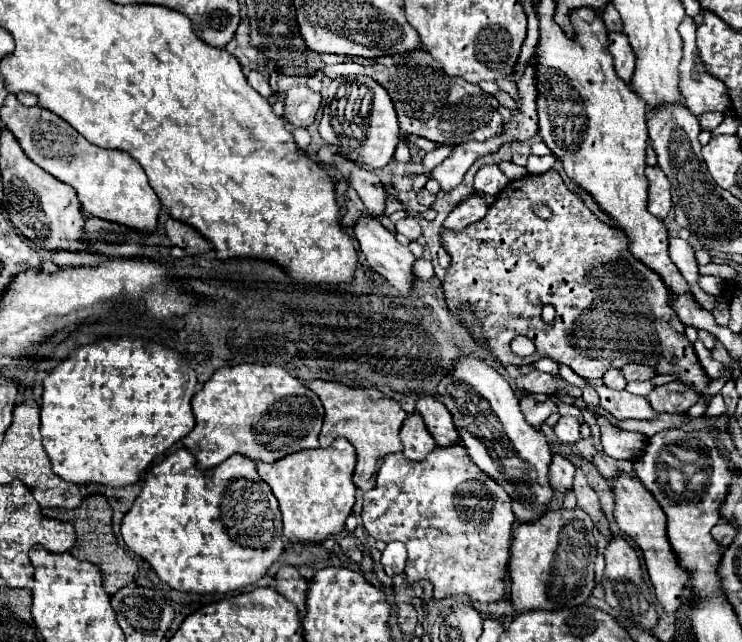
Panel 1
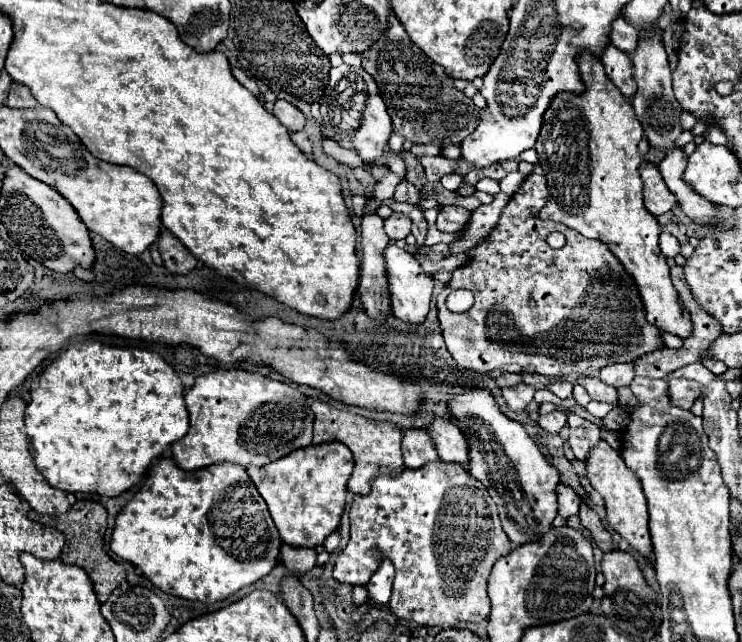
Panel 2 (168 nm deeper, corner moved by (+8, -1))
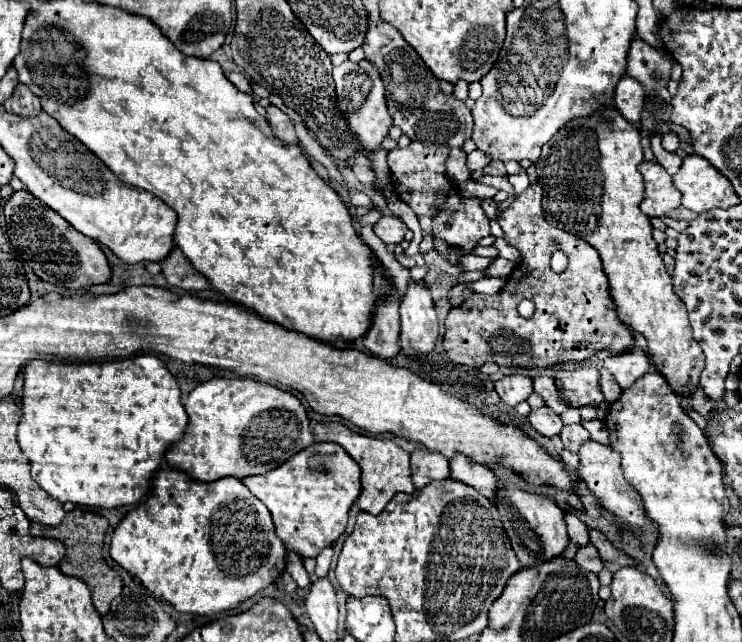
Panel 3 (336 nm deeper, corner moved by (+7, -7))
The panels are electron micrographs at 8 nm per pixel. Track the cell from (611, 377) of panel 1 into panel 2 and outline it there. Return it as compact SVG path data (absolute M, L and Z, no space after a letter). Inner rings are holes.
M616 363L616 365L610 365L610 367L604 367L600 371L600 379L610 385L610 387L628 387L630 381L634 379L634 373L632 373L632 363Z

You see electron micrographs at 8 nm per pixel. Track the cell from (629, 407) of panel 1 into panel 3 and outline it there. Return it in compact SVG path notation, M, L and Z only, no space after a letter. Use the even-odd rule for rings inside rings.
M577 365L569 369L561 367L555 371L555 385L561 393L561 399L569 407L599 405L603 401L597 367L591 365Z

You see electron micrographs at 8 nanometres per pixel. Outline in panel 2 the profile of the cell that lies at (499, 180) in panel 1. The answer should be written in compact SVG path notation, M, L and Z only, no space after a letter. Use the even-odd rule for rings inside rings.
M490 177L480 179L480 181L476 183L476 189L478 189L478 191L484 191L484 193L488 193L488 195L496 195L496 193L500 191L498 181L496 181L496 179L490 179Z

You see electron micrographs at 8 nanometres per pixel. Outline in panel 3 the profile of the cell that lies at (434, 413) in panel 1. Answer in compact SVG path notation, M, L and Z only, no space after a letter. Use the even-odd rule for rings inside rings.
M455 455L451 459L451 479L477 489L487 499L493 499L497 495L497 477L493 471L489 467L473 463L465 455Z

